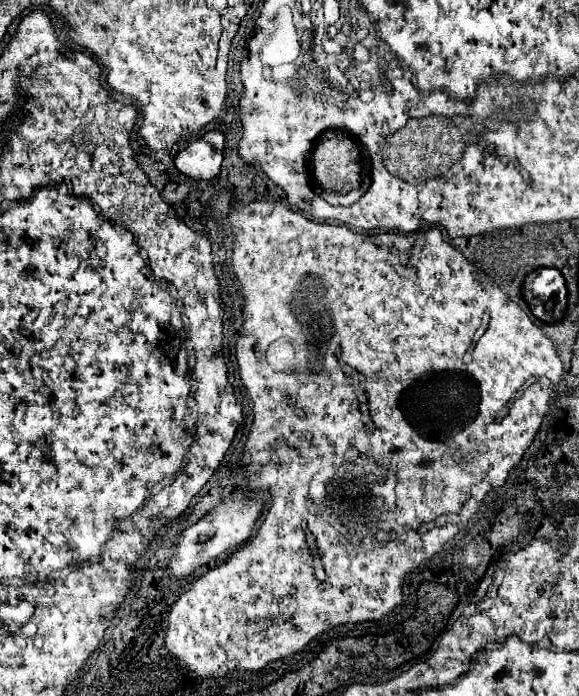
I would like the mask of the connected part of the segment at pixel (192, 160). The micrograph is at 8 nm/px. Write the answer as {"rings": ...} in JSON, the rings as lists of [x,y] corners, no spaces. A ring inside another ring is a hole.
{"rings":[[[211,130],[201,138],[193,138],[185,150],[175,156],[179,172],[197,178],[211,180],[219,174],[223,161],[225,136],[219,130]]]}

